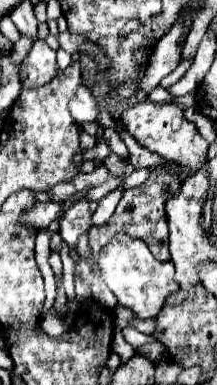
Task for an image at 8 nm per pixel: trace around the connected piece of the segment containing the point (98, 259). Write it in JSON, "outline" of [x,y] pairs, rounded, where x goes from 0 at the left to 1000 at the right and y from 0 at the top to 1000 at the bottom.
{"outline":[[[535,605],[525,621],[452,662],[424,662],[415,678],[452,683],[461,714],[479,735],[498,740],[498,751],[535,766],[544,787],[608,803],[618,818],[645,829],[719,823],[765,771],[820,751],[820,735],[802,725],[793,678],[737,683],[728,673],[710,673],[710,662],[691,657],[664,626],[618,621],[581,605]]]}

